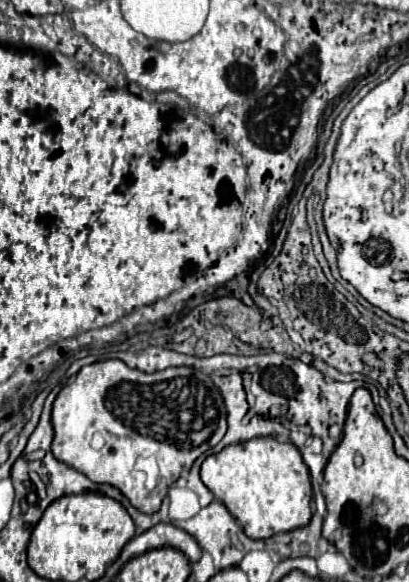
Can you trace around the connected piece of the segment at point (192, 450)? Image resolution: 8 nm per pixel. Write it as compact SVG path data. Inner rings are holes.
M105 360L83 366L77 376L67 386L63 386L53 402L51 424L51 454L57 460L79 470L95 484L115 486L129 498L133 508L141 510L143 514L153 514L159 510L167 488L183 472L187 472L201 454L221 442L227 432L227 410L221 392L201 370L179 366L145 374L129 368L121 360ZM139 442L147 442L147 448L155 452L155 458L139 458Z

